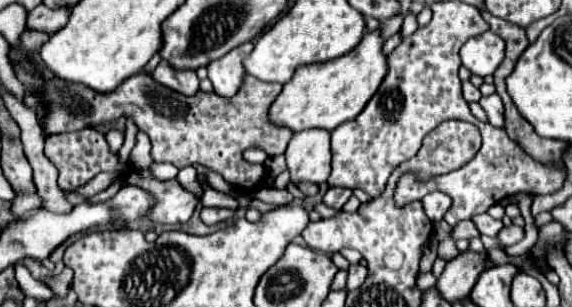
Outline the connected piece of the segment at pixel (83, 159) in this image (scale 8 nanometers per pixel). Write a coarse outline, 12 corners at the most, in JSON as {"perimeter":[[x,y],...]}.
{"perimeter":[[96,129],[46,137],[58,185],[74,191],[126,169]]}

